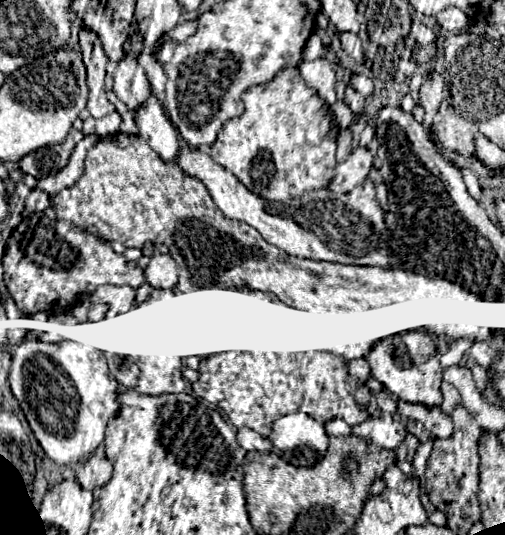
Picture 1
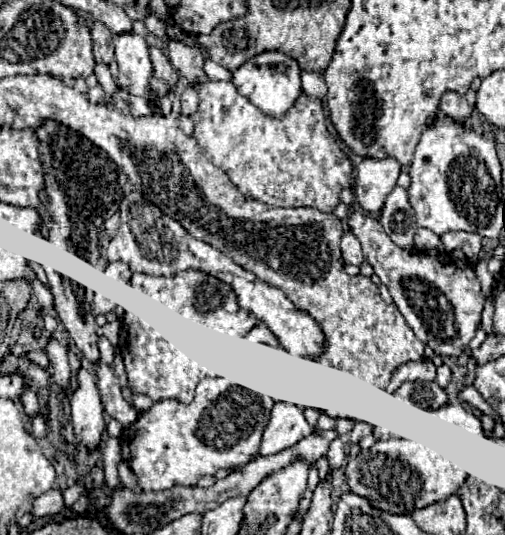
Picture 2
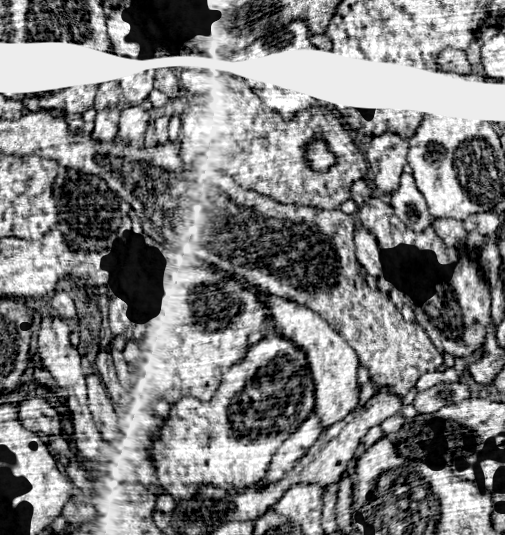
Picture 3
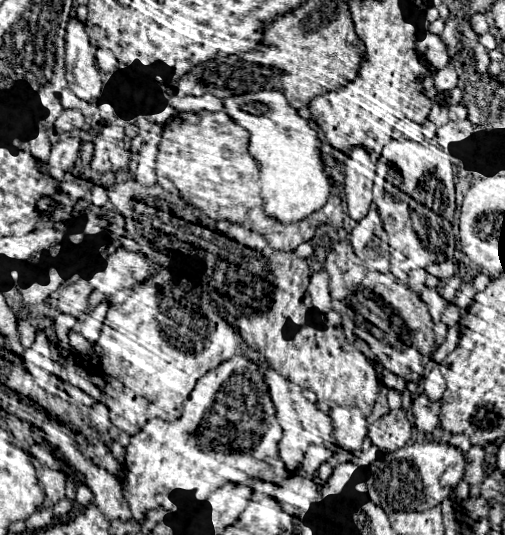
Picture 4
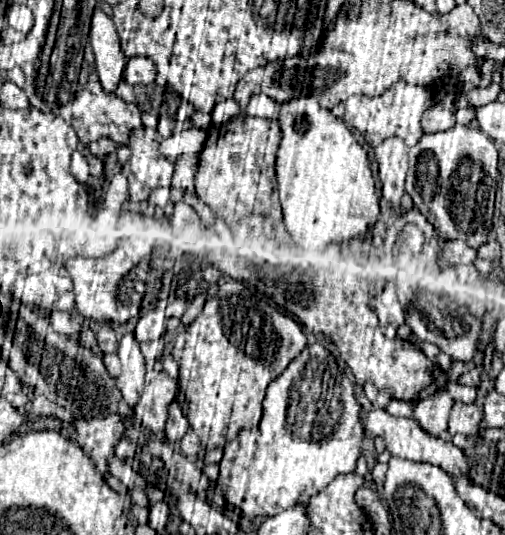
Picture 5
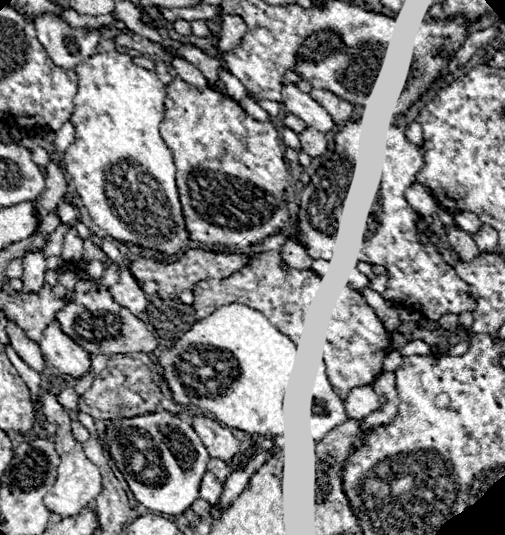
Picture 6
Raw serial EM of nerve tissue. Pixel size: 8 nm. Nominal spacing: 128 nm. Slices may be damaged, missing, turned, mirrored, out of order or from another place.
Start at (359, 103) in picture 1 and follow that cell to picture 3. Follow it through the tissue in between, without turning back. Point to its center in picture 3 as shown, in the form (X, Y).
(122, 369)

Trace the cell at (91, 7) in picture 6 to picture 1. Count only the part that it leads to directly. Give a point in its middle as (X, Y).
(155, 10)

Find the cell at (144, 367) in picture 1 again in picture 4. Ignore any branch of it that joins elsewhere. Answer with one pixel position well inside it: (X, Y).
(360, 172)

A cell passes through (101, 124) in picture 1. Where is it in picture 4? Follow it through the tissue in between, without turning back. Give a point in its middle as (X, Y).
(218, 514)

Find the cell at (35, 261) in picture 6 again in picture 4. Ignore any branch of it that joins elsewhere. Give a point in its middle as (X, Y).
(349, 426)

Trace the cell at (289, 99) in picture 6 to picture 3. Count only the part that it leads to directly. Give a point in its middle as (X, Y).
(101, 404)

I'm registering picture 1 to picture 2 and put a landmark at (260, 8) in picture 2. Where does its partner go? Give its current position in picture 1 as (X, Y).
(332, 506)

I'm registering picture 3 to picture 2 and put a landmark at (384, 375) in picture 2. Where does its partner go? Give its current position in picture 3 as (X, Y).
(404, 386)

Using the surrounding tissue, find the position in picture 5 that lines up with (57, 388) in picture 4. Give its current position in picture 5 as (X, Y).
(143, 419)

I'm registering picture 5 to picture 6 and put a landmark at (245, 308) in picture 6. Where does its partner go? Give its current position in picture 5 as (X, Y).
(285, 231)

